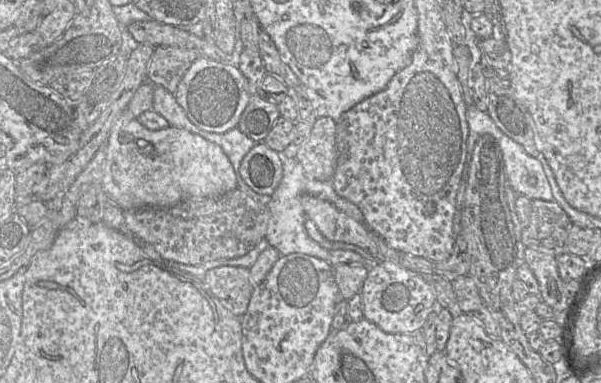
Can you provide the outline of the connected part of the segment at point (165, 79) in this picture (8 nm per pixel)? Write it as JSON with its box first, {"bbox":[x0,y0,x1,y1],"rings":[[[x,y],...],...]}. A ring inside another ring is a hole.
{"bbox":[147,46,200,93],"rings":[[[157,46],[149,62],[147,81],[175,93],[185,72],[198,57],[200,54],[196,51],[174,46]]]}

